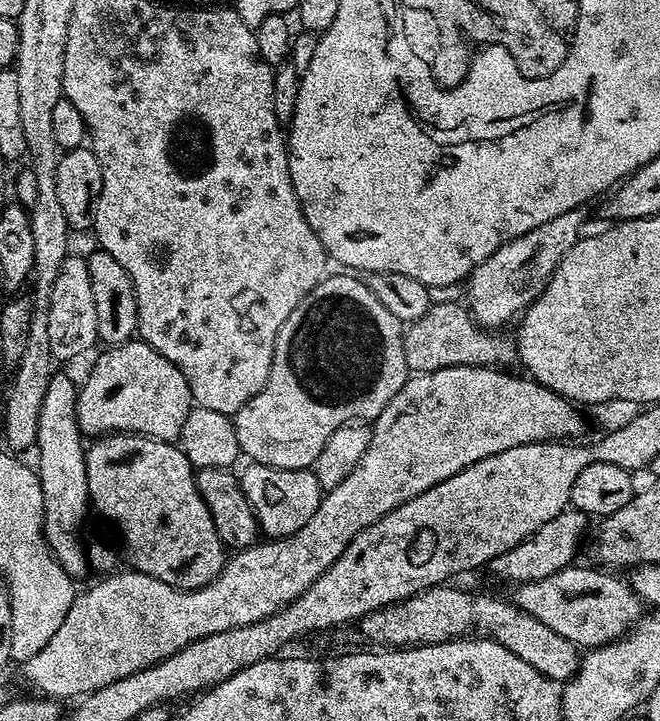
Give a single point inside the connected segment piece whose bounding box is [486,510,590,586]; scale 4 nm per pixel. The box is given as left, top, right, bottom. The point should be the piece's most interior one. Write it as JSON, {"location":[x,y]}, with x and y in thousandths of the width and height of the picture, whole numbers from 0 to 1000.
{"location":[836,759]}

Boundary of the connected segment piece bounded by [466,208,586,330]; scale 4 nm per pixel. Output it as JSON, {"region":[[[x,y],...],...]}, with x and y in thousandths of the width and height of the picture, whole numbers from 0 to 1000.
{"region":[[[885,288],[858,291],[858,297],[845,297],[845,302],[821,308],[821,313],[809,313],[809,319],[755,341],[736,363],[715,376],[706,390],[706,426],[729,455],[762,456],[758,454],[768,444],[780,445],[827,404],[839,374],[845,374],[855,354],[882,326],[879,315],[885,311],[885,297]]]}

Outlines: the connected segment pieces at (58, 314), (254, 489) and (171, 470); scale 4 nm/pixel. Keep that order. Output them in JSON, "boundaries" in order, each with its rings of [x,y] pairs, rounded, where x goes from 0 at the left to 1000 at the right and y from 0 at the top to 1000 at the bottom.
{"boundaries":[[[[105,352],[94,363],[94,374],[88,374],[88,386],[82,391],[82,402],[76,408],[76,485],[80,501],[109,499],[126,488],[138,485],[148,477],[148,436],[142,430],[142,402],[136,397],[133,363],[126,354]]],[[[380,641],[371,645],[370,656],[362,656],[361,670],[394,725],[395,739],[406,746],[423,746],[458,735],[485,700],[488,678],[477,653],[464,649],[427,652]]],[[[173,599],[141,609],[132,617],[127,634],[130,635],[130,669],[133,670],[133,691],[141,706],[145,705],[182,736],[188,748],[188,771],[194,775],[195,789],[227,796],[227,802],[239,802],[239,807],[252,807],[258,813],[273,817],[274,821],[292,821],[295,816],[312,813],[326,799],[339,789],[342,775],[342,756],[333,746],[333,741],[324,727],[324,718],[318,718],[318,707],[312,696],[306,696],[306,685],[297,673],[297,655],[282,630],[265,614],[253,610],[236,610],[232,605],[209,605],[203,599]]]]}

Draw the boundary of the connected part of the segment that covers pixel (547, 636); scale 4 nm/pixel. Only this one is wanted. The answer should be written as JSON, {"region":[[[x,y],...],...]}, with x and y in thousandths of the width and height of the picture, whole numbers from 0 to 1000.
{"region":[[[685,813],[647,816],[602,838],[567,846],[544,860],[542,871],[564,892],[559,895],[586,896],[594,902],[639,893],[668,893],[711,879],[726,879],[767,896],[767,902],[785,907],[791,918],[803,918],[803,924],[809,924],[809,929],[815,929],[830,943],[859,946],[873,933],[873,895],[852,885],[852,879],[839,879],[833,868],[821,868],[815,857],[792,849],[774,831],[756,832],[752,827],[732,827],[727,821],[702,821],[697,816],[679,814]]]}

